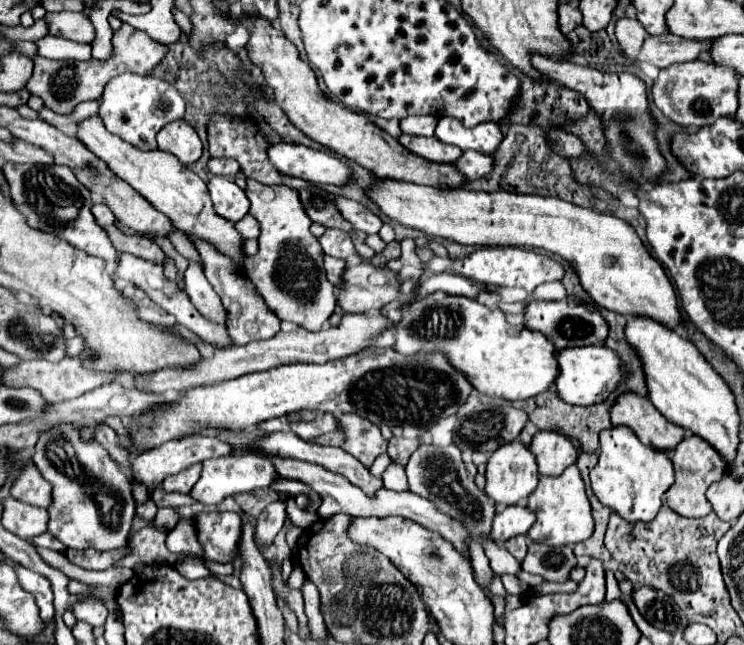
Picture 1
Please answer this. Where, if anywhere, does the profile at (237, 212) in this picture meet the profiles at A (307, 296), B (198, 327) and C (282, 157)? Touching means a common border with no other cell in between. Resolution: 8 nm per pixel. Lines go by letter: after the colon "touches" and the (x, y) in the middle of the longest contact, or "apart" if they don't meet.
A: touches (248, 200)
B: apart
C: apart

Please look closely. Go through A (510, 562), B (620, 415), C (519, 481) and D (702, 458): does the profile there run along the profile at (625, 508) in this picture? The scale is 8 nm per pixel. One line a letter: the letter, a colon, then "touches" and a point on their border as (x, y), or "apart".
A: apart
B: touches (638, 437)
C: apart
D: touches (673, 482)

